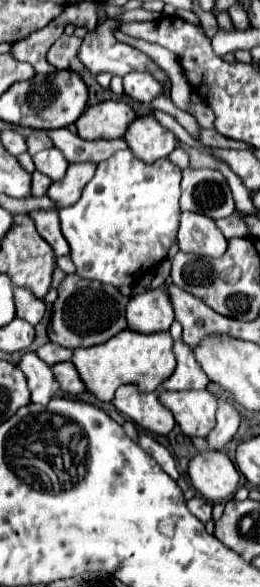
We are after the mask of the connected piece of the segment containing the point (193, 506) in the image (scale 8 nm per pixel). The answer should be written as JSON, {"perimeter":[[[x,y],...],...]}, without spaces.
{"perimeter":[[[193,496],[187,502],[187,508],[193,516],[197,516],[201,522],[209,522],[211,520],[211,504],[205,502],[201,496]]]}

